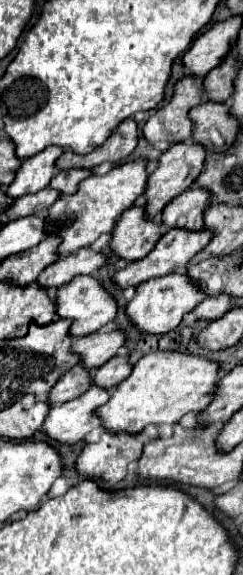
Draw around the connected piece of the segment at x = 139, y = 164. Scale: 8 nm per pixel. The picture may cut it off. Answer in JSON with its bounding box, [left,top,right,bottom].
[46,160,146,256]

